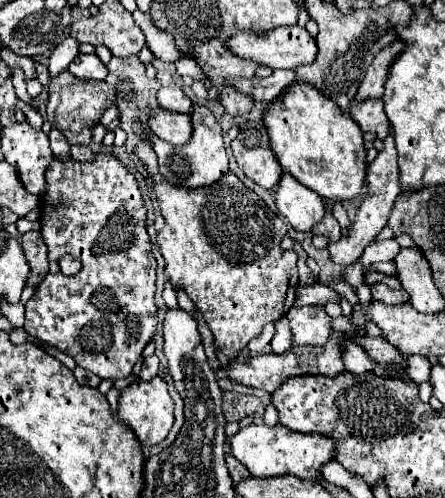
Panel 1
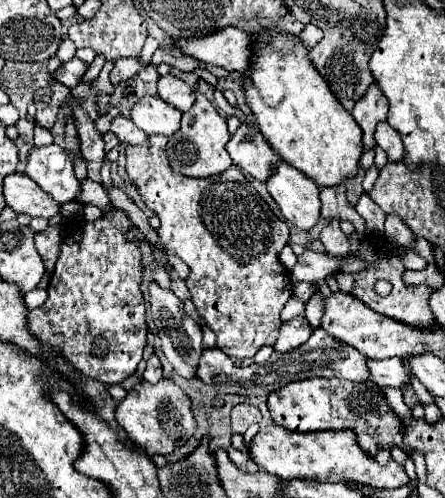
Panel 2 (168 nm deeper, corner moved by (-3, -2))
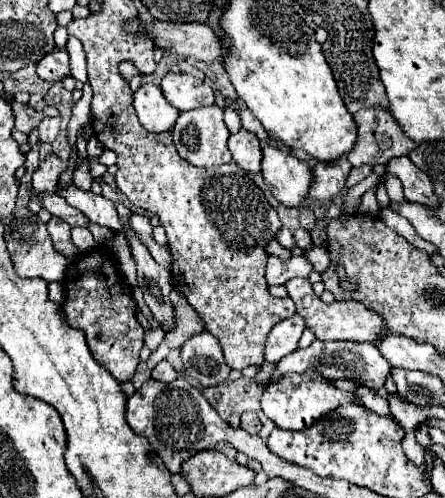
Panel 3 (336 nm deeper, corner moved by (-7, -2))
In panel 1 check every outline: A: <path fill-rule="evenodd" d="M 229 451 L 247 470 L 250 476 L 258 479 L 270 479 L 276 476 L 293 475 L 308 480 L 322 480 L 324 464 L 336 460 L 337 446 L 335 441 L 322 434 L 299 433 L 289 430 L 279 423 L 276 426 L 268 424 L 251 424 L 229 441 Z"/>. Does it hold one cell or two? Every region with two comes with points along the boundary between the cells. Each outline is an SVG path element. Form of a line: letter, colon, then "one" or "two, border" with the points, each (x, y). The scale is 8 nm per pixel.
A: one

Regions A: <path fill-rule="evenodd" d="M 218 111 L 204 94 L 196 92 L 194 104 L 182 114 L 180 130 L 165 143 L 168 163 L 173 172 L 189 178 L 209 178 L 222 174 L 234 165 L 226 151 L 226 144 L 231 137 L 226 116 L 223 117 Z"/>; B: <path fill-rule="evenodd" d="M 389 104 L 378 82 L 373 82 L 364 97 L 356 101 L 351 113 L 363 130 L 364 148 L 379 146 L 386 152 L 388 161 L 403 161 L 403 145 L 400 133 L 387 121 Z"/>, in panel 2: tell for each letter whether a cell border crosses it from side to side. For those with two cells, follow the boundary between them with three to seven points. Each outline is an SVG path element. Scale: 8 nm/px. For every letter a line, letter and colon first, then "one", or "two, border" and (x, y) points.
A: one
B: two, border (386, 121), (381, 120), (374, 127), (373, 137), (376, 144)

